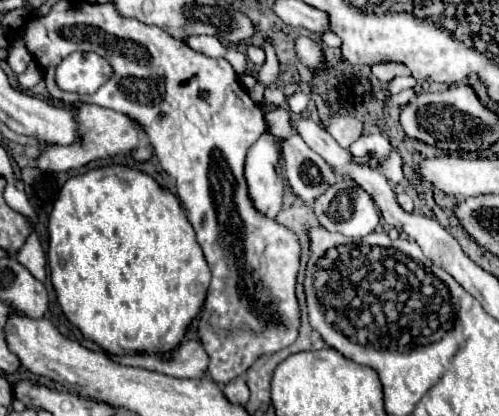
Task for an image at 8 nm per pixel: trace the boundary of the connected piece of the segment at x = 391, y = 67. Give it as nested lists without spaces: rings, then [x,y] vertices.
[[[379,63],[379,65],[373,65],[371,71],[383,83],[389,83],[393,77],[399,77],[399,75],[411,75],[411,71],[403,63]]]

